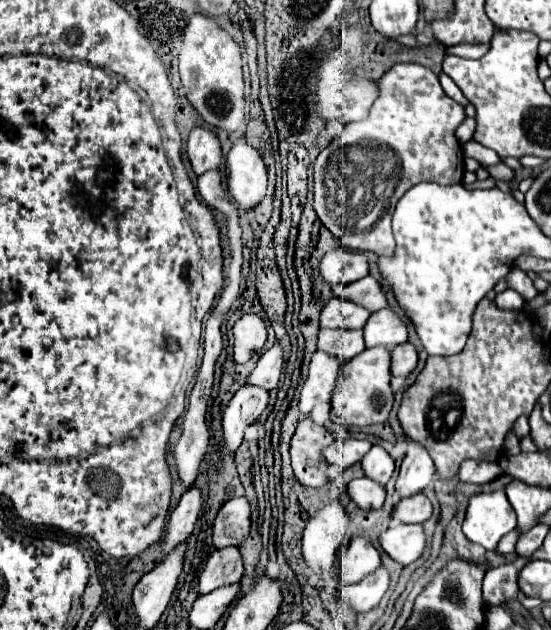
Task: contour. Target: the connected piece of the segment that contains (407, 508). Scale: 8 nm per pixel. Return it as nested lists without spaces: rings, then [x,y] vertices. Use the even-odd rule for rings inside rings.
[[[424,494],[400,500],[392,510],[392,520],[402,524],[422,524],[432,516],[432,502]]]

